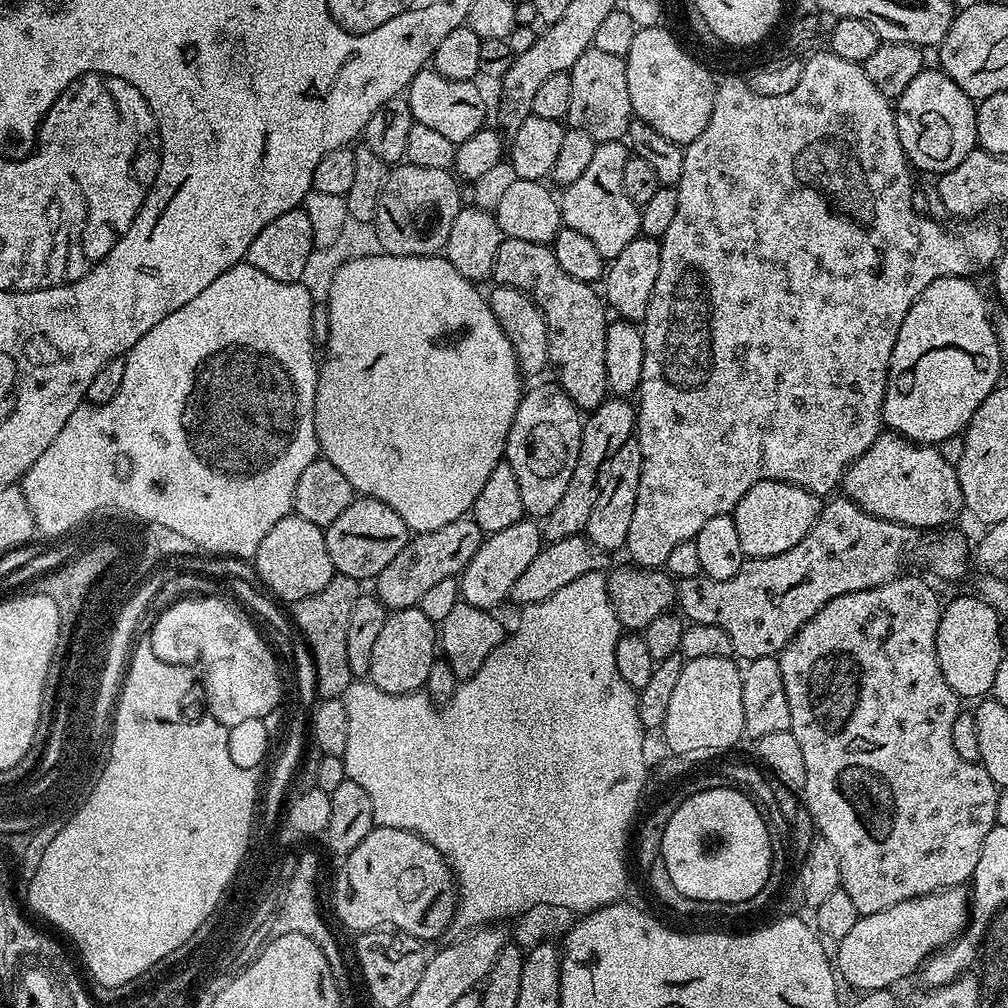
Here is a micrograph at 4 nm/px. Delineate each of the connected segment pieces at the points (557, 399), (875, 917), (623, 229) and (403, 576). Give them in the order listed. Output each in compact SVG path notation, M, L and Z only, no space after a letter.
M555 383L540 384L523 393L514 414L510 434L504 443L504 455L518 478L522 506L532 518L543 518L558 506L574 466L578 462L582 412Z
M963 887L941 888L918 898L910 898L898 902L898 906L890 906L886 910L878 910L878 914L860 916L854 927L835 945L834 968L839 979L844 980L852 988L860 988L861 993L891 989L892 984L904 980L908 975L919 973L923 963L929 956L952 943L964 931L970 919L970 896Z
M611 140L605 144L597 144L594 159L586 166L577 180L563 189L560 201L560 218L563 227L578 230L578 234L590 238L604 256L611 262L629 242L640 235L640 209L630 198L626 198L626 190L622 190L622 170L630 155L627 143Z
M470 518L455 520L433 532L421 532L411 537L410 543L375 577L375 591L380 601L389 610L415 608L422 594L431 590L437 582L459 577L464 568L478 554L478 546L484 541L485 533Z

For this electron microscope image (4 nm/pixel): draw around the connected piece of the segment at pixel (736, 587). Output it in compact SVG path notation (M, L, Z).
M829 499L821 507L820 517L816 519L814 526L810 526L806 538L802 538L798 546L790 546L790 550L782 554L745 559L738 574L734 574L734 578L729 580L704 578L699 583L681 583L678 588L678 608L689 616L687 619L693 624L718 626L726 630L726 634L730 634L733 653L741 661L747 662L754 658L779 654L798 634L798 630L802 630L802 626L806 626L806 622L810 622L810 618L814 618L814 614L818 614L822 606L826 606L826 602L842 594L870 590L874 586L882 586L895 580L902 572L900 563L903 562L904 551L908 548L909 528L862 510L853 500L839 499Z

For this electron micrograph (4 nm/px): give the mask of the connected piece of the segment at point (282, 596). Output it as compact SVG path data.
M295 514L282 518L282 522L276 523L270 534L262 538L262 546L258 546L254 557L254 567L259 583L264 583L263 587L280 602L310 598L310 594L318 594L318 590L322 590L334 575L324 529Z

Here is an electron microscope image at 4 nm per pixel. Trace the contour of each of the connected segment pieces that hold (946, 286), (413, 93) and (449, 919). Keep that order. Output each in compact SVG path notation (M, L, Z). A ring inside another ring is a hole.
M943 276L913 302L894 342L888 367L888 385L884 395L883 423L891 431L904 436L913 444L939 446L951 436L959 436L967 428L970 418L986 402L986 398L1001 383L1000 347L993 317L988 317L984 296L962 276Z
M434 70L418 73L408 83L406 95L412 111L413 121L422 126L431 126L456 145L466 142L470 134L485 127L484 96L480 93L479 83L471 80L451 80Z
M373 826L339 864L330 903L349 933L392 929L427 942L453 927L458 889L452 869L441 852L418 834L405 828Z

